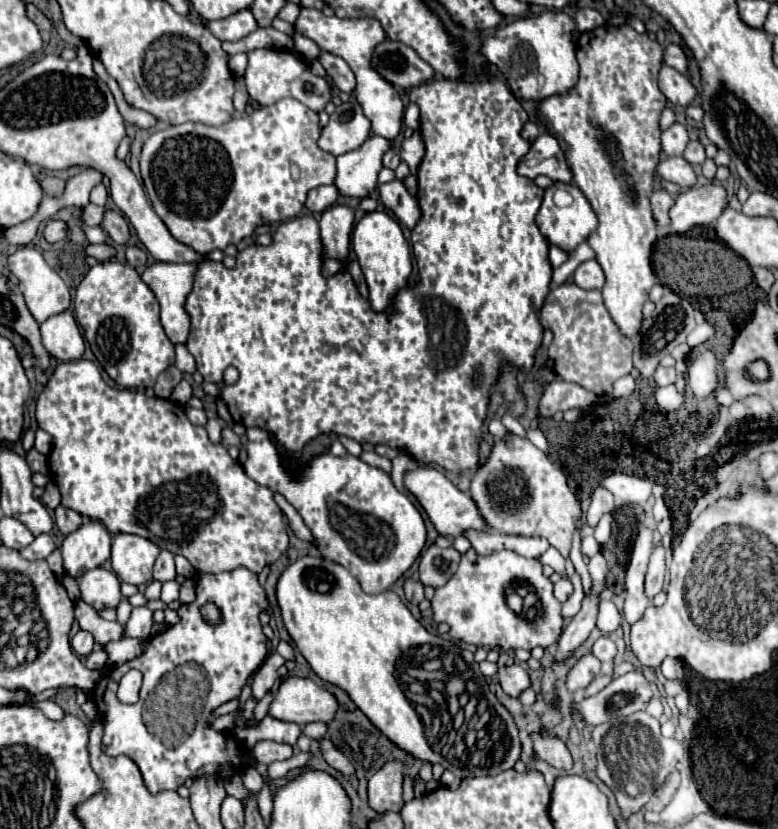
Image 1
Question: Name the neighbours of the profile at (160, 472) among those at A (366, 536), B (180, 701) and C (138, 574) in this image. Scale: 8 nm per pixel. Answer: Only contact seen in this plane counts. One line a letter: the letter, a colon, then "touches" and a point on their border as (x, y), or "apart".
A: touches (255, 480)
B: touches (229, 571)
C: touches (141, 537)

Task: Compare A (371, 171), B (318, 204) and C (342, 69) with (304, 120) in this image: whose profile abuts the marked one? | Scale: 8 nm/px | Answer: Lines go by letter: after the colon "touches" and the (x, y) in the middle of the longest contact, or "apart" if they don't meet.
A: touches (336, 169)
B: touches (315, 187)
C: apart

